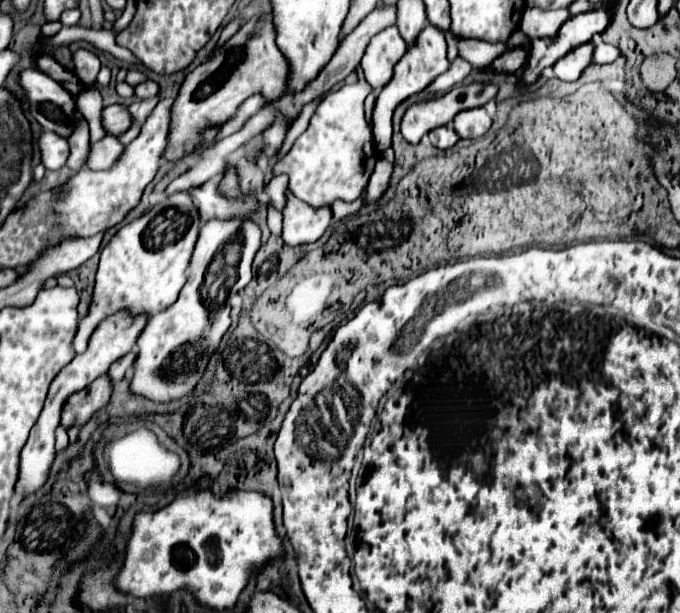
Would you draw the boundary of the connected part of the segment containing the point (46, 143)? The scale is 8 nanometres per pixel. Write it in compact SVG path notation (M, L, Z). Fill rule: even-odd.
M42 132L40 150L42 150L42 162L48 170L60 170L62 166L66 166L68 150L70 150L66 138L54 132Z

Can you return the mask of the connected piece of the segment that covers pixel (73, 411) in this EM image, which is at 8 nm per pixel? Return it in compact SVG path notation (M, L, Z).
M100 376L88 388L72 394L62 408L64 430L72 426L82 428L84 424L88 424L88 420L110 402L110 392L112 392L112 384L108 376Z

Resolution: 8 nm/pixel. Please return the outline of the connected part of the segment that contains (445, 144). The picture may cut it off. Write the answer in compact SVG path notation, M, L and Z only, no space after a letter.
M442 126L442 128L432 130L428 134L428 138L430 138L432 146L438 148L438 150L448 150L448 148L452 148L460 140L458 134L454 132L454 128L450 128L450 126Z

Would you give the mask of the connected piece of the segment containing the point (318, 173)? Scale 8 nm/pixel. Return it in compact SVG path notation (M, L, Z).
M360 64L355 71L358 76L356 84L344 84L320 102L306 132L294 142L290 152L276 162L272 170L272 178L286 174L290 178L288 190L314 208L332 206L336 200L358 200L368 188L370 176L374 172L374 168L366 168L366 158L372 158L374 166L380 158L374 144L374 132L364 116L364 100L372 88L364 80Z

